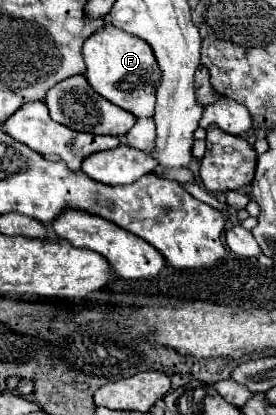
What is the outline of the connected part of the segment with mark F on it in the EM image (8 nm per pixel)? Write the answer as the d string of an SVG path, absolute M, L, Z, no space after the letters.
M108 24L104 30L96 32L84 42L82 56L86 62L86 80L102 98L134 114L136 118L154 114L154 94L160 80L160 70L152 54L152 48L144 40L120 32L116 26Z

